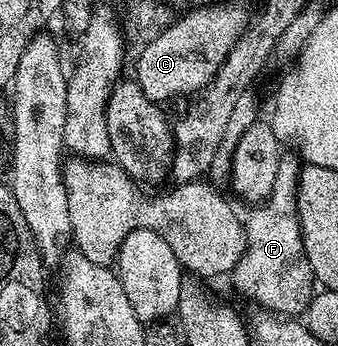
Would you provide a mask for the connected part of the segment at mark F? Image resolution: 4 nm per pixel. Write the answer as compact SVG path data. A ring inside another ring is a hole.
M283 156L278 163L276 171L276 183L266 200L255 204L250 213L250 218L244 221L246 235L246 249L242 258L236 263L232 272L234 285L250 301L258 304L259 310L276 313L279 315L298 315L310 304L311 297L316 292L316 282L312 267L306 261L306 252L302 246L302 232L298 222L296 211L296 195L298 194L298 170L299 162L292 158Z

